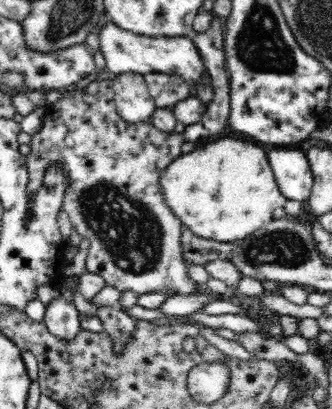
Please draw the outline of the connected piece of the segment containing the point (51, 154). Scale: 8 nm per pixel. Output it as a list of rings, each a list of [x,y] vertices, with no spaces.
[[[103,76],[99,79],[99,90],[95,95],[88,95],[83,91],[75,91],[75,89],[64,90],[64,97],[57,105],[50,107],[44,117],[44,124],[38,133],[35,133],[30,144],[31,154],[27,158],[27,170],[29,172],[29,182],[27,183],[29,192],[34,194],[43,184],[44,176],[49,172],[50,168],[59,168],[66,181],[66,194],[64,194],[63,204],[66,213],[68,213],[70,222],[75,226],[80,236],[86,236],[90,240],[90,248],[88,248],[88,258],[86,259],[87,272],[98,274],[108,286],[113,286],[120,292],[132,291],[136,294],[148,294],[148,292],[162,292],[168,295],[185,294],[186,296],[194,296],[199,294],[203,287],[190,277],[188,271],[189,264],[185,260],[183,247],[181,244],[181,234],[183,224],[180,219],[164,204],[162,199],[162,191],[160,191],[160,174],[174,160],[181,156],[181,146],[185,142],[183,134],[178,132],[166,133],[155,128],[149,121],[139,124],[136,122],[124,121],[115,105],[113,79],[110,76]]]

